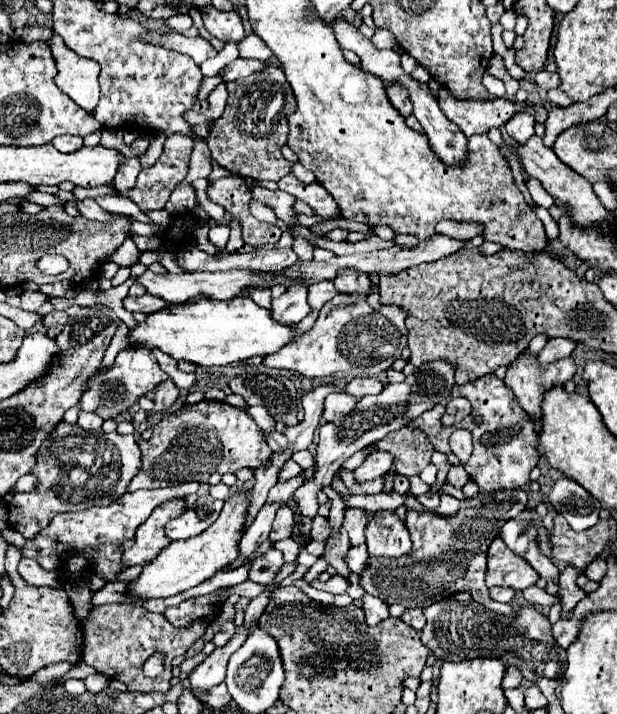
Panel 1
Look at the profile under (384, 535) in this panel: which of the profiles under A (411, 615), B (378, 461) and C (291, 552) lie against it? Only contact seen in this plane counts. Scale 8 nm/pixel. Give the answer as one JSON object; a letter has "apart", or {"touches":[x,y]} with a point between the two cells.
{"A":"apart","B":"apart","C":"apart"}

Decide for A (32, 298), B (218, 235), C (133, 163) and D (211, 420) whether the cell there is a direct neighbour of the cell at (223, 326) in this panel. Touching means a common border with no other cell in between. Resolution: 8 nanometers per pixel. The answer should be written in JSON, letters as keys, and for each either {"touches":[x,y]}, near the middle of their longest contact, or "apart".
{"A":"apart","B":"apart","C":"apart","D":"apart"}

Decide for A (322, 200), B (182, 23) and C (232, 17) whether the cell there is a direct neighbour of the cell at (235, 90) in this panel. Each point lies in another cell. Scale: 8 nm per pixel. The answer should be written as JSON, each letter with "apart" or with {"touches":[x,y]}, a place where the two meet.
{"A":{"touches":[283,176]},"B":"apart","C":"apart"}

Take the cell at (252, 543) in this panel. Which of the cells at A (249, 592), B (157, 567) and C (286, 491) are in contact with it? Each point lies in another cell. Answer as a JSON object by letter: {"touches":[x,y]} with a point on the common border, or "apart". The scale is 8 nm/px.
{"A":"apart","B":{"touches":[239,542]},"C":{"touches":[276,502]}}

